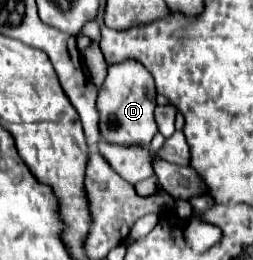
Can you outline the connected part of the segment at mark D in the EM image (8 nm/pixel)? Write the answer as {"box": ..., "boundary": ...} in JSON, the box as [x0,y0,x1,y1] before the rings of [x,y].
{"box":[98,61,158,147],"boundary":[[[122,61],[120,65],[112,65],[98,93],[98,113],[100,113],[100,135],[106,143],[122,145],[122,147],[148,147],[154,135],[158,133],[158,125],[154,121],[156,109],[156,87],[152,75],[138,61]]]}

